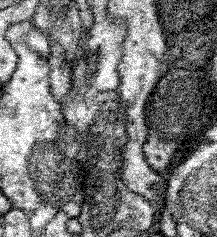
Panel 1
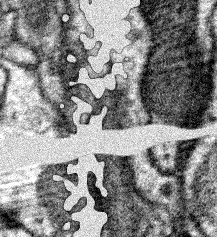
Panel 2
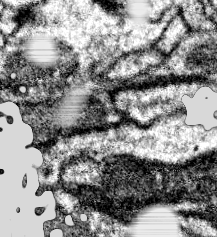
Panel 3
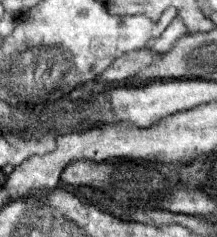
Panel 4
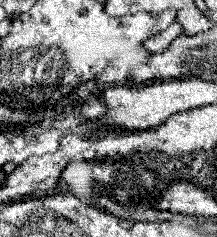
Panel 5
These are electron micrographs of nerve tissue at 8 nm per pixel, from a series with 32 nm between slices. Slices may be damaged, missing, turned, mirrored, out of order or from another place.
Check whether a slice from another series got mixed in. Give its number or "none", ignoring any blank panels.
none

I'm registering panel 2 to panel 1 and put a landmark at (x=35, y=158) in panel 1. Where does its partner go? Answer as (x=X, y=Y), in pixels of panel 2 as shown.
(x=46, y=184)

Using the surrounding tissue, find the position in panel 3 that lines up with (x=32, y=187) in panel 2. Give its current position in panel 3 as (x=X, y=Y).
(x=58, y=37)

